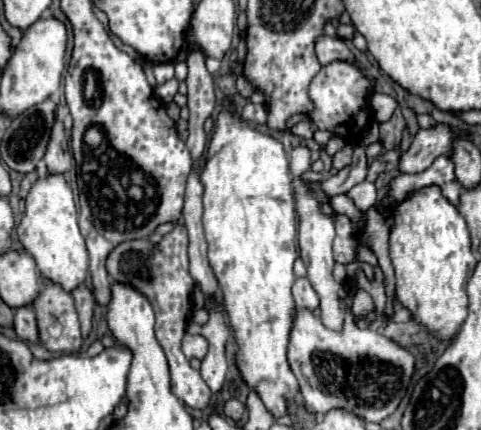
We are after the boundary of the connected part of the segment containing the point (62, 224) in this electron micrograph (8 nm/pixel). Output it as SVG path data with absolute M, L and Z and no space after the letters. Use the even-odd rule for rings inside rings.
M46 173L32 185L26 197L24 219L18 225L18 239L24 249L36 259L42 277L60 283L66 291L72 291L74 287L84 283L88 271L88 253L84 237L78 231L74 195L62 173Z

